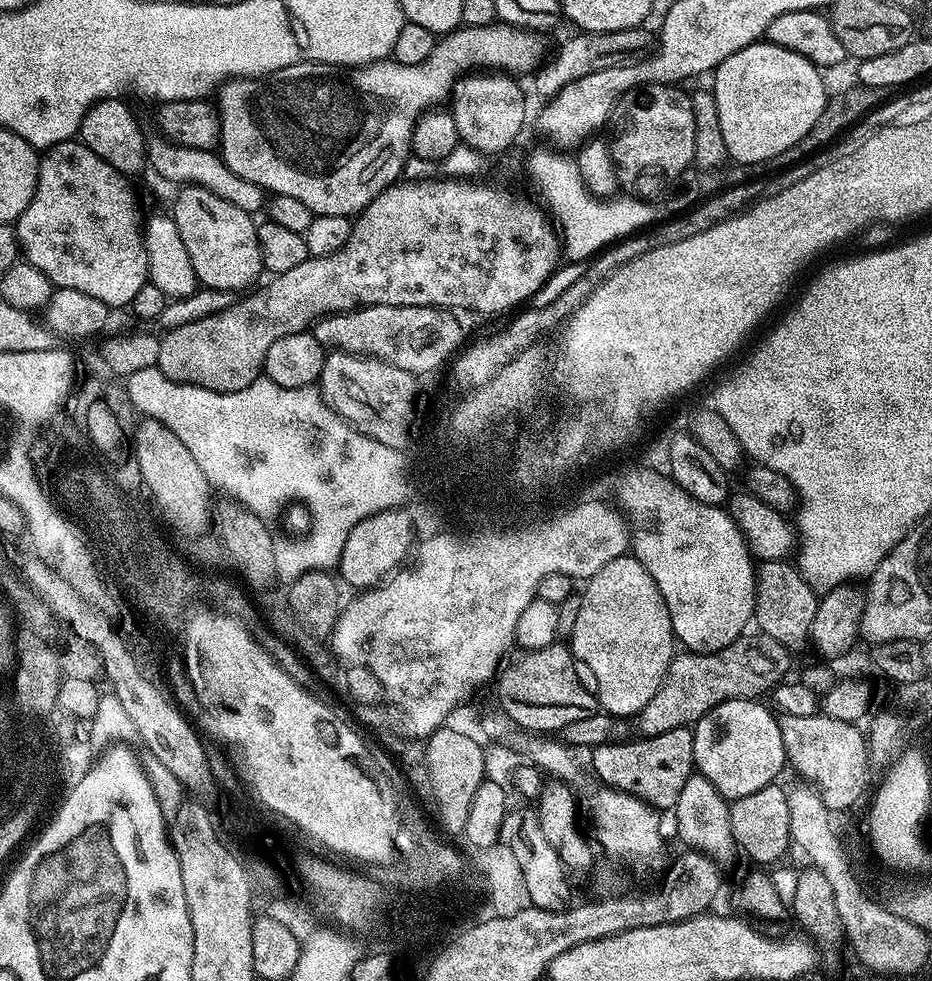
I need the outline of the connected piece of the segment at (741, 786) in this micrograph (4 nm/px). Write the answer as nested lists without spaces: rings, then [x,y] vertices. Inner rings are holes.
[[[759,699],[724,701],[692,728],[695,771],[712,782],[729,802],[762,790],[786,768],[779,722],[760,703]]]

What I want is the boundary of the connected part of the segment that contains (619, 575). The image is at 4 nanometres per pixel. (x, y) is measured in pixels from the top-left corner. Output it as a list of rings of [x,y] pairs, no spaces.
[[[631,554],[606,562],[598,574],[588,577],[583,588],[579,593],[582,606],[570,637],[572,654],[586,672],[588,667],[599,707],[617,718],[635,717],[658,693],[674,657],[666,598],[646,566]]]

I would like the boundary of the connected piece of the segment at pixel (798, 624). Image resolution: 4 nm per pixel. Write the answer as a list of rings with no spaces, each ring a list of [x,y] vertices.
[[[787,559],[766,560],[756,568],[756,611],[754,624],[761,633],[777,639],[792,654],[810,644],[818,593],[804,581],[799,567]]]

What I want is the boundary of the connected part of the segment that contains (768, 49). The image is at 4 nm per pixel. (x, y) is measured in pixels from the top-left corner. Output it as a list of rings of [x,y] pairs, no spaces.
[[[757,42],[730,54],[710,76],[729,157],[738,164],[766,162],[766,158],[774,158],[774,154],[782,154],[806,138],[828,104],[830,92],[824,89],[820,76],[821,69],[802,54],[777,44]]]

